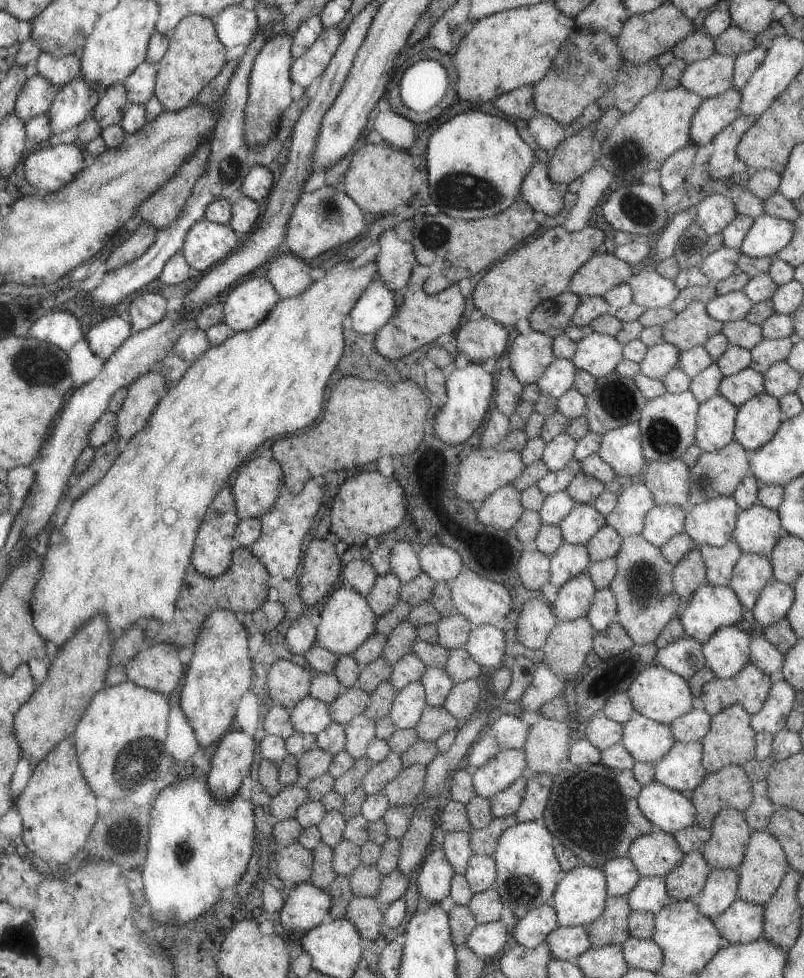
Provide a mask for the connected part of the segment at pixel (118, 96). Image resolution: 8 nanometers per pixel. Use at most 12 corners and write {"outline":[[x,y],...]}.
{"outline":[[124,88],[101,92],[91,116],[100,129],[119,124],[127,102]]}

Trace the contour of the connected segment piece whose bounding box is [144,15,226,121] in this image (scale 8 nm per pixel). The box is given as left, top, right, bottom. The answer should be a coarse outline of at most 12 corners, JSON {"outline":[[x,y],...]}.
{"outline":[[211,19],[167,34],[146,121],[177,112],[225,64]]}

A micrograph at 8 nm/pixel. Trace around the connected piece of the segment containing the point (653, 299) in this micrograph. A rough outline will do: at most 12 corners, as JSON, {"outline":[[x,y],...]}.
{"outline":[[643,269],[627,284],[635,304],[667,307],[679,294],[671,279]]}

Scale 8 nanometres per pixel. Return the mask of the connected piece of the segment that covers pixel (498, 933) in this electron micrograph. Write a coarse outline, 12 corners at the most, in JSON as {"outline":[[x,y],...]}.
{"outline":[[500,921],[476,924],[465,946],[484,962],[510,943]]}

